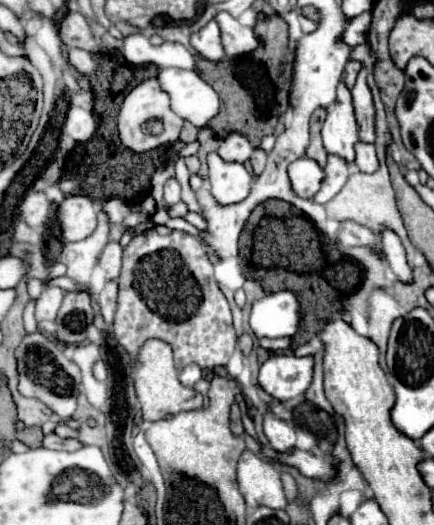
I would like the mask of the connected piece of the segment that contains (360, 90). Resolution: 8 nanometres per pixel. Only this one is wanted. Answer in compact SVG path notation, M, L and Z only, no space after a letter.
M362 68L357 76L355 86L351 88L351 98L353 98L353 108L355 108L355 120L359 126L359 140L361 142L373 142L375 140L375 106L371 98L371 90L365 82L367 76L366 68Z

